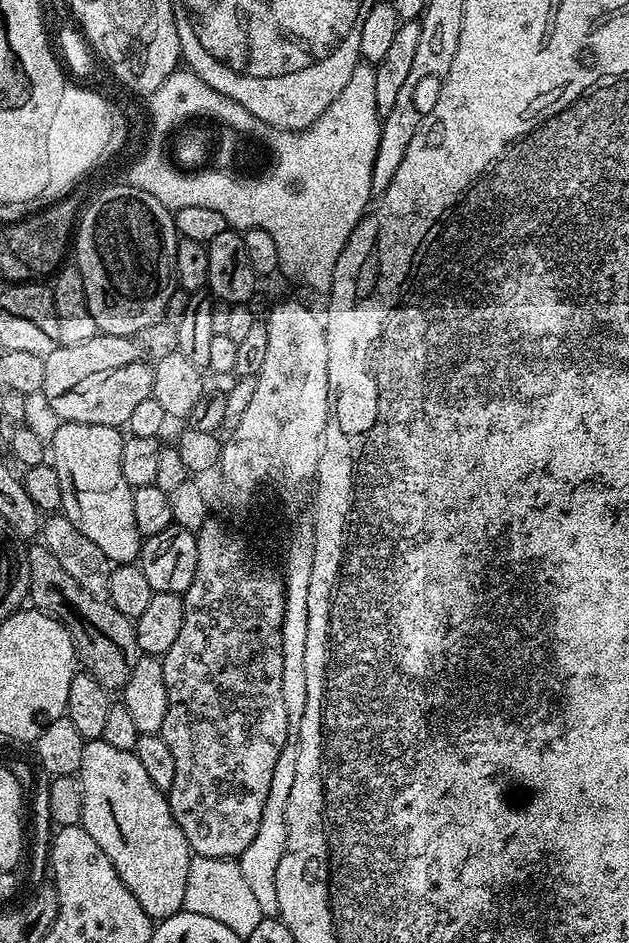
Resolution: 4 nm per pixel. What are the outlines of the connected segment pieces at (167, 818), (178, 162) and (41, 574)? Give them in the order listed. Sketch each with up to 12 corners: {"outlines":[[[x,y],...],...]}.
{"outlines":[[[89,740],[82,826],[153,922],[193,853],[134,752]],[[357,64],[281,132],[174,71],[127,183],[261,228],[316,292],[369,211],[382,117]],[[43,542],[28,554],[31,607],[70,634],[76,659],[120,690],[136,629],[86,594]]]}

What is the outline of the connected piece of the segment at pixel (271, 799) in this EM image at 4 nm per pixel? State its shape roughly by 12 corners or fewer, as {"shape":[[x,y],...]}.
{"shape":[[298,746],[278,754],[262,822],[238,858],[265,918],[279,917],[278,862]]}

